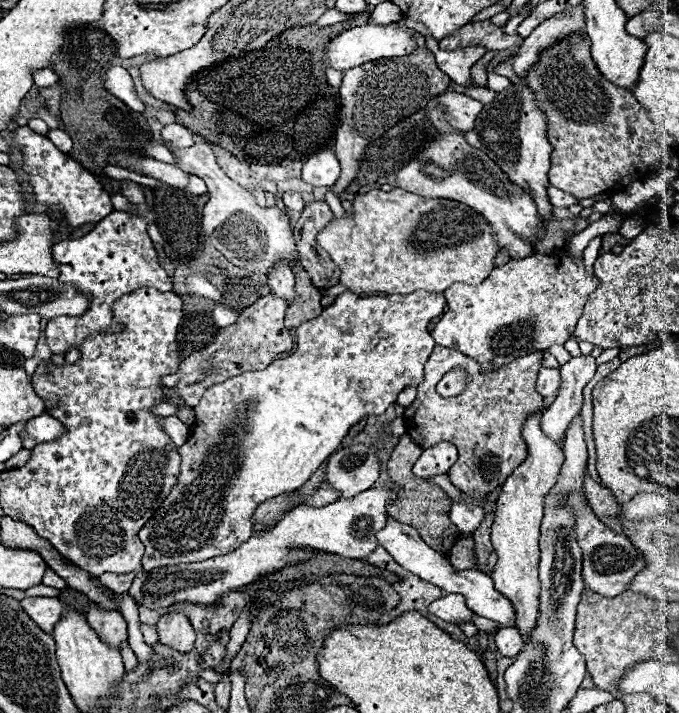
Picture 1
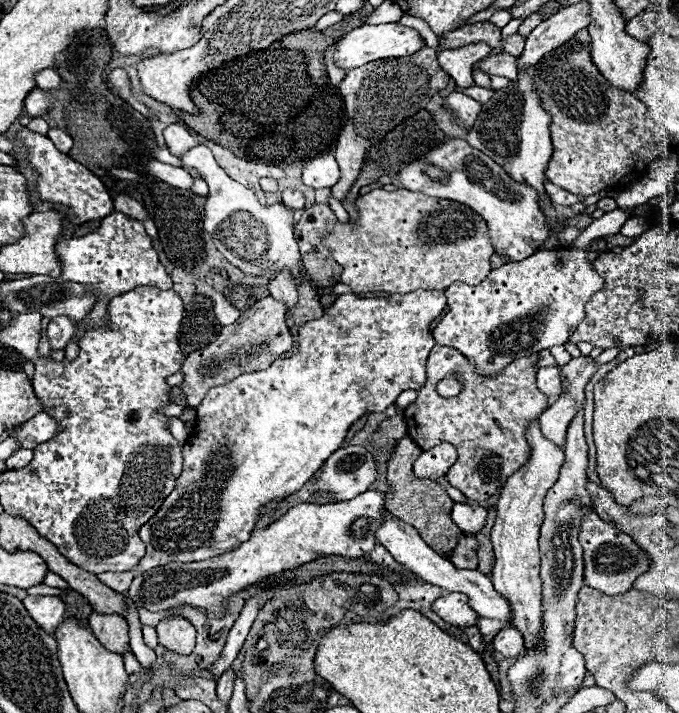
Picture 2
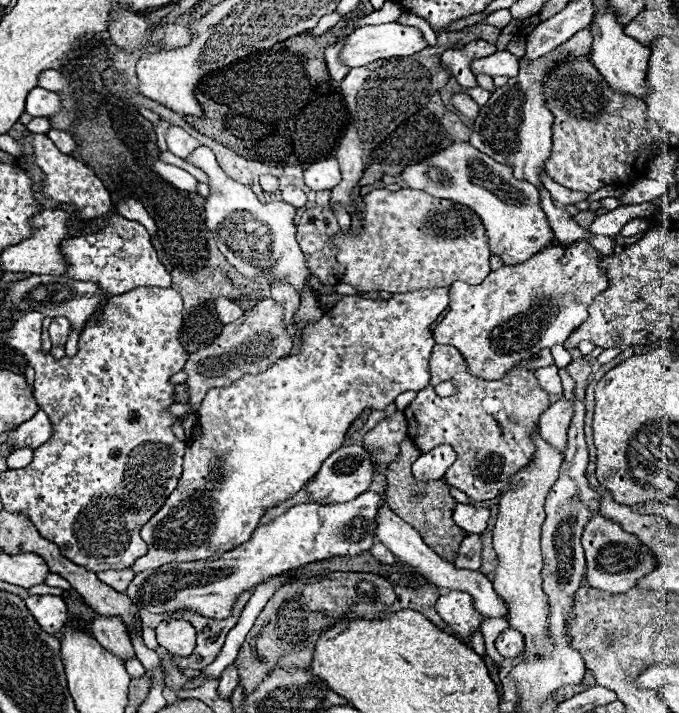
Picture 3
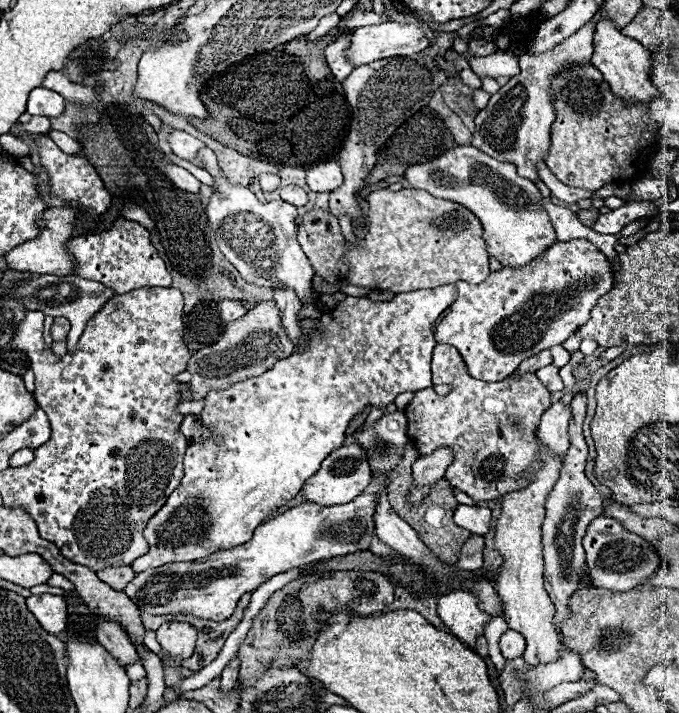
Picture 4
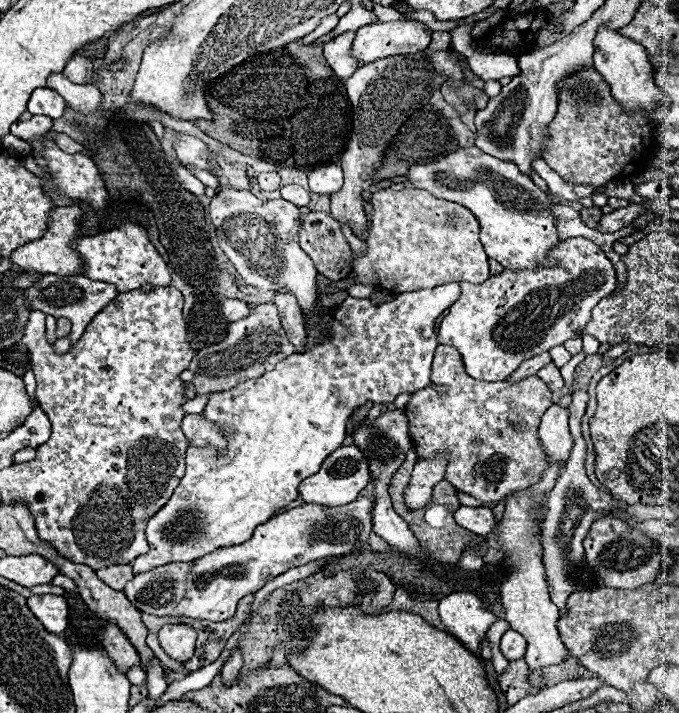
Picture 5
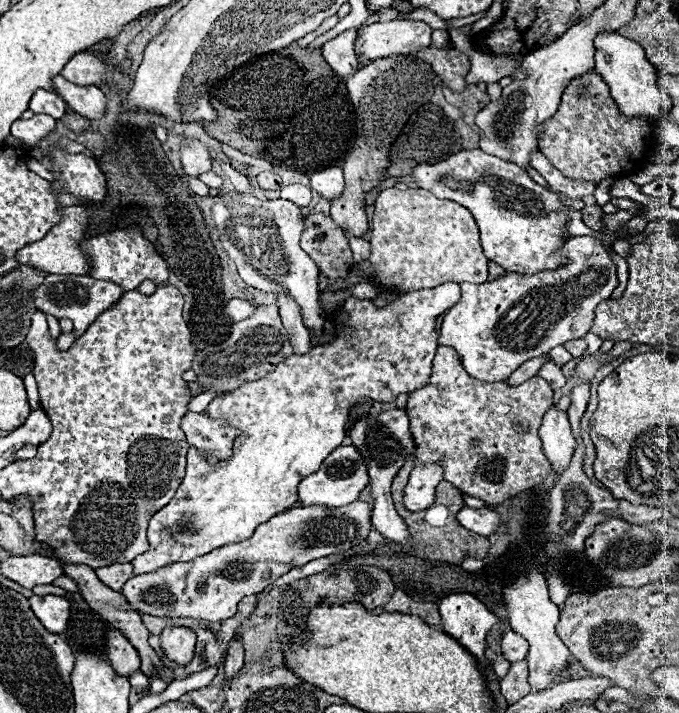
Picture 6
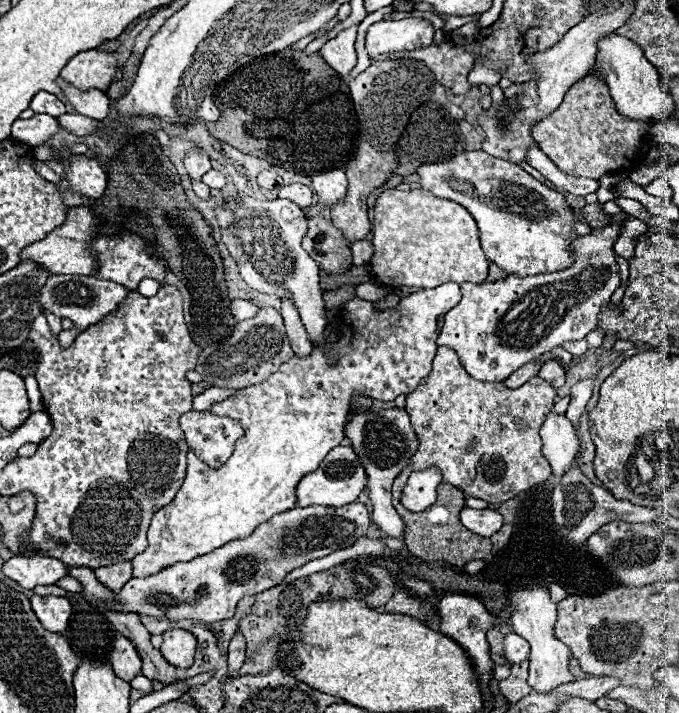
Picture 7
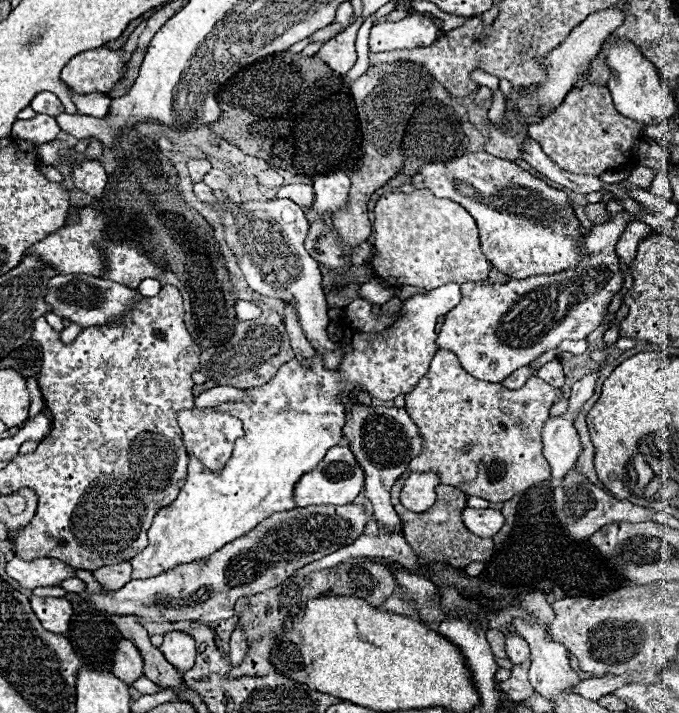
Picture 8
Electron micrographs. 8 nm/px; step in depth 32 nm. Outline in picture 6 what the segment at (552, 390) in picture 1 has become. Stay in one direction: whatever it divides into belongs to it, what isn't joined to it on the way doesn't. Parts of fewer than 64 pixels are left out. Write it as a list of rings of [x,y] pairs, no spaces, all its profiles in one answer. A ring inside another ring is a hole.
[[[546,362],[546,364],[540,368],[538,376],[544,378],[544,380],[552,386],[552,390],[558,390],[558,388],[562,388],[562,386],[566,384],[566,378],[562,376],[560,366],[556,366],[554,362]]]

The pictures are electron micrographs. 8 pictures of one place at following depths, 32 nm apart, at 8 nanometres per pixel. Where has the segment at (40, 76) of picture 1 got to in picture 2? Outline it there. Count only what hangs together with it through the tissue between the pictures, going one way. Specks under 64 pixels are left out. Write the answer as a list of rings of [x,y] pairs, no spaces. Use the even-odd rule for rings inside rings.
[[[48,68],[42,70],[40,74],[36,74],[36,86],[42,90],[54,90],[54,88],[62,88],[62,78],[58,76],[56,70]]]

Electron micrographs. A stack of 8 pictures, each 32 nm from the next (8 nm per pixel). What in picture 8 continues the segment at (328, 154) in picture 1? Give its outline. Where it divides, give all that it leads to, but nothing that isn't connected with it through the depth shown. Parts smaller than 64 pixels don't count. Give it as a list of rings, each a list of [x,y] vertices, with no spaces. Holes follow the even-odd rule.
[[[336,170],[324,176],[314,178],[314,190],[316,190],[316,202],[312,208],[322,216],[324,212],[334,212],[336,208],[344,208],[348,202],[348,190],[350,180],[344,172]]]

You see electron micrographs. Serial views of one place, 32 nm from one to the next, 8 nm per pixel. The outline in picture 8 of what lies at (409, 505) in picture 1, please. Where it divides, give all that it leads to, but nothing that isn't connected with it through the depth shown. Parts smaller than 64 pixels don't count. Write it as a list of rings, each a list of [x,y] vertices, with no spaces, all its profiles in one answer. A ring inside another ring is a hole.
[[[402,476],[394,482],[392,486],[392,506],[396,508],[402,526],[404,526],[404,538],[408,546],[422,556],[428,562],[446,562],[452,566],[468,566],[470,562],[486,562],[492,556],[492,540],[490,538],[480,538],[472,534],[464,524],[462,524],[462,510],[466,506],[466,494],[462,490],[456,490],[454,486],[440,484],[438,486],[438,500],[426,512],[416,514],[406,510],[398,496],[402,490]]]

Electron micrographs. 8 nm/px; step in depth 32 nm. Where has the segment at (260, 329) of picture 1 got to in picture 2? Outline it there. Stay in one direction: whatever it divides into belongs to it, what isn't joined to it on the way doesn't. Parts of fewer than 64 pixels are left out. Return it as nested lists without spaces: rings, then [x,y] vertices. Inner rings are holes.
[[[262,298],[254,306],[244,310],[232,326],[224,326],[218,338],[210,346],[188,354],[180,368],[180,372],[184,374],[180,388],[182,388],[182,394],[186,396],[186,404],[190,408],[196,408],[208,388],[216,384],[224,384],[226,380],[232,380],[244,372],[264,370],[276,358],[288,352],[294,344],[294,338],[284,324],[284,314],[286,314],[284,302],[274,298]]]

